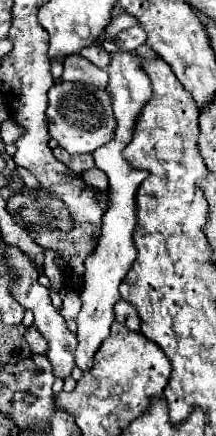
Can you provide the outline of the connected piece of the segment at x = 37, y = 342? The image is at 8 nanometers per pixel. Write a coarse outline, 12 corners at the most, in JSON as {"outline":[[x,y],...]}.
{"outline":[[37,329],[25,331],[31,355],[45,355],[47,343]]}

